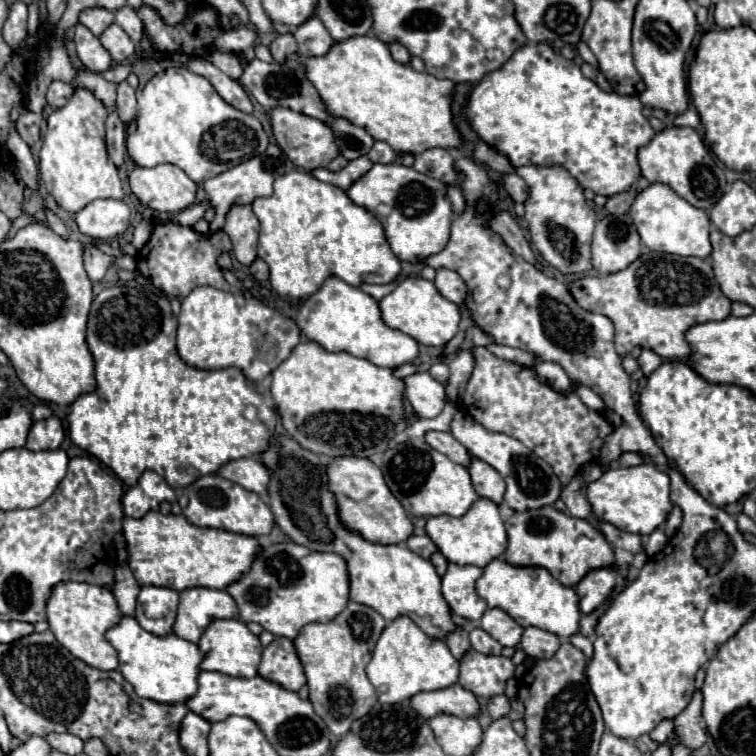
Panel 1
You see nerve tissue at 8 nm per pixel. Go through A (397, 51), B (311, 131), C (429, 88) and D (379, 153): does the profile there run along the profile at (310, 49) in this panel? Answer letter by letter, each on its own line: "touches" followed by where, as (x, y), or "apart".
A: apart
B: apart
C: touches (322, 55)
D: apart

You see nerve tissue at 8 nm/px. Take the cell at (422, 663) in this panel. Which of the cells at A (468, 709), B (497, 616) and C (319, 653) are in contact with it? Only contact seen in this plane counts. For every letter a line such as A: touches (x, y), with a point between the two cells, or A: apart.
A: touches (431, 690)
B: apart
C: touches (369, 662)

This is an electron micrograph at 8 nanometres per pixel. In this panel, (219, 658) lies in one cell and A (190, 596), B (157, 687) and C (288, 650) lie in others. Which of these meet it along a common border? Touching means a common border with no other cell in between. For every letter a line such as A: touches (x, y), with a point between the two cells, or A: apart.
A: touches (211, 622)
B: touches (203, 658)
C: touches (260, 661)

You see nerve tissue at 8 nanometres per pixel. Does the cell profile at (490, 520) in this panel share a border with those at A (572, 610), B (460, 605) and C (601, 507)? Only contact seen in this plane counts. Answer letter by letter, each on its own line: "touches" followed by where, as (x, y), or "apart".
A: touches (491, 561)
B: touches (466, 564)
C: apart

